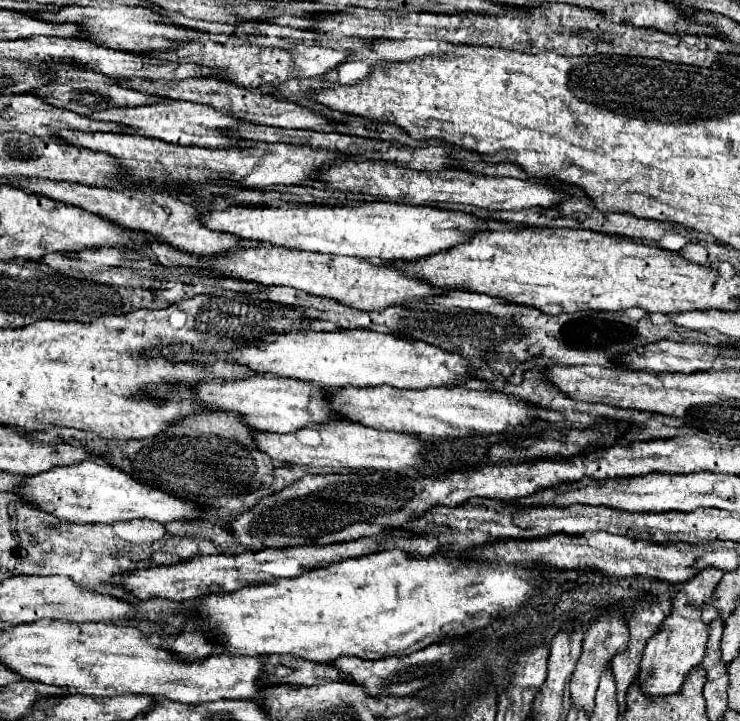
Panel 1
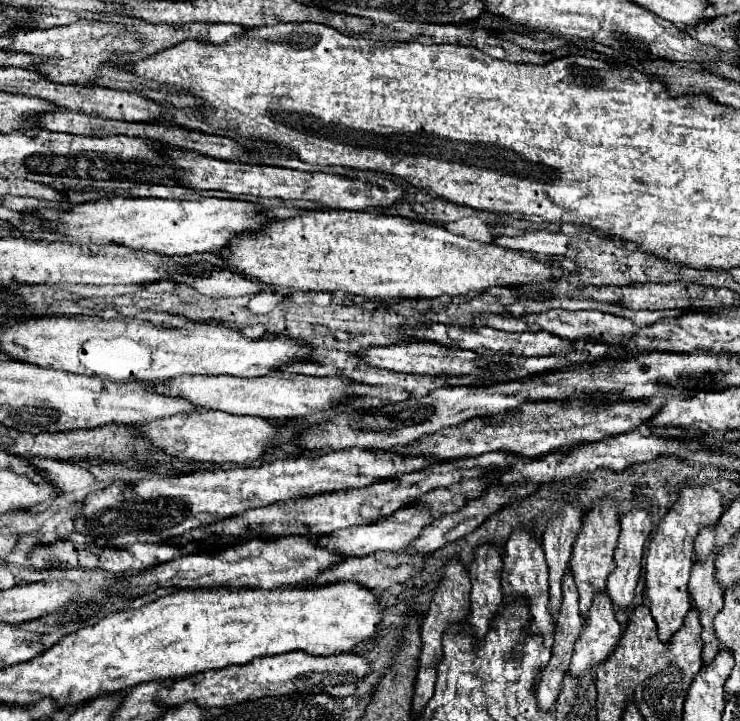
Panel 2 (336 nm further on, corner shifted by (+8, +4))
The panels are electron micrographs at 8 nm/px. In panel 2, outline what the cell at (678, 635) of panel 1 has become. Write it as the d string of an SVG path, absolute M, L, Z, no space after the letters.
M692 486L680 492L678 502L672 506L670 514L666 514L658 530L650 542L648 558L646 558L646 604L652 612L654 622L658 624L660 642L668 644L672 634L680 630L686 614L690 612L690 596L688 596L688 580L694 564L694 540L702 526L714 526L722 516L722 500L720 494L712 486Z

